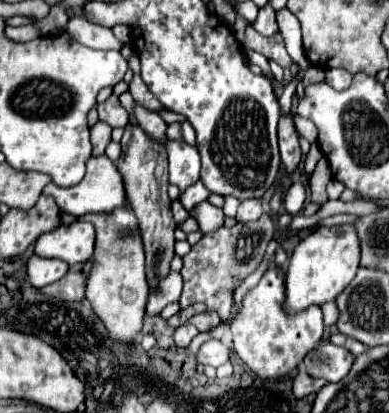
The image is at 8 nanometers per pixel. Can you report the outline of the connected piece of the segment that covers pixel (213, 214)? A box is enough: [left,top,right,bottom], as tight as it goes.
[191,201,225,235]

